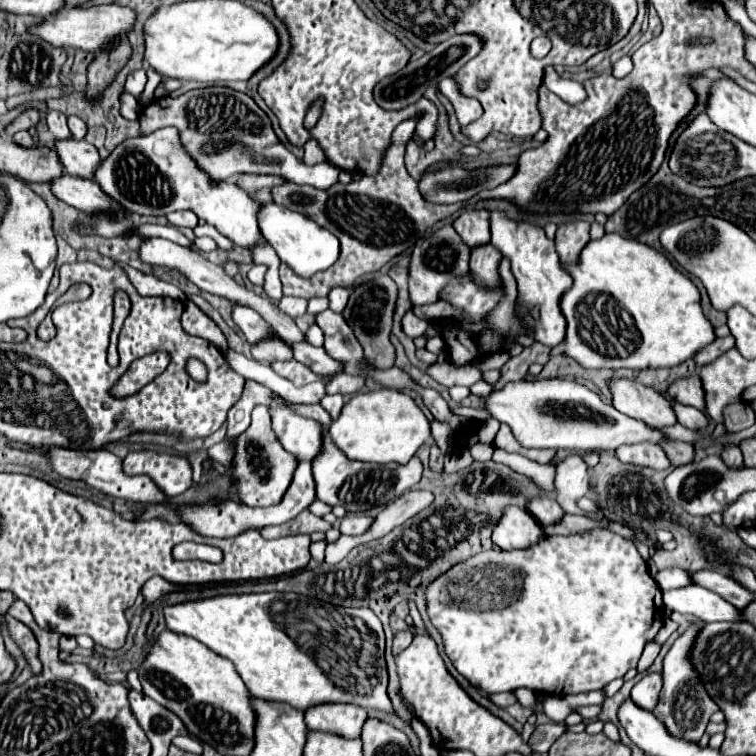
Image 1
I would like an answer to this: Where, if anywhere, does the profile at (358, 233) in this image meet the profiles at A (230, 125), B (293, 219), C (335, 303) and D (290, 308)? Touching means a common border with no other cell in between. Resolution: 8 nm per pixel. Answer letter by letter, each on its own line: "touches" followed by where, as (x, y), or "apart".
A: touches (310, 185)
B: touches (318, 226)
C: touches (338, 286)
D: touches (300, 297)

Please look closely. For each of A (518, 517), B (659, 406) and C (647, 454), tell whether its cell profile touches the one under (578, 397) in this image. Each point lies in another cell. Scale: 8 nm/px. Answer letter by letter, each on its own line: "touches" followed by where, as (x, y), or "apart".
A: apart
B: touches (632, 416)
C: touches (636, 442)

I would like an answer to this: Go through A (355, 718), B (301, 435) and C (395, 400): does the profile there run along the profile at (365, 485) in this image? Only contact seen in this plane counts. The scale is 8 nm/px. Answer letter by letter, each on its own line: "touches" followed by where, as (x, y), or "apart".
A: apart
B: touches (322, 444)
C: touches (359, 460)

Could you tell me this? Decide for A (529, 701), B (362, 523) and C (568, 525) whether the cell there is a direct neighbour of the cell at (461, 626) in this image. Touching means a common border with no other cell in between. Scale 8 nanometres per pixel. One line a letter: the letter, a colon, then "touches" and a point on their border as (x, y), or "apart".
A: touches (527, 688)
B: apart
C: touches (576, 533)

